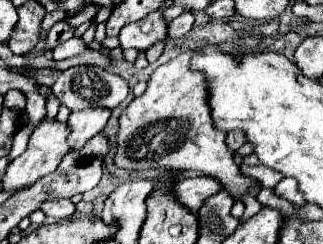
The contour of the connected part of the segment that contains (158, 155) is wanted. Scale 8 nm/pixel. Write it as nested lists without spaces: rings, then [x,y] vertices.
[[[184,52],[168,64],[158,66],[148,80],[146,92],[134,98],[120,114],[114,166],[122,170],[196,170],[218,180],[232,198],[244,200],[260,182],[246,176],[234,164],[232,152],[224,144],[226,134],[220,134],[220,130],[212,126],[206,98],[208,86],[204,86],[204,74],[188,70],[188,54],[192,52]]]

